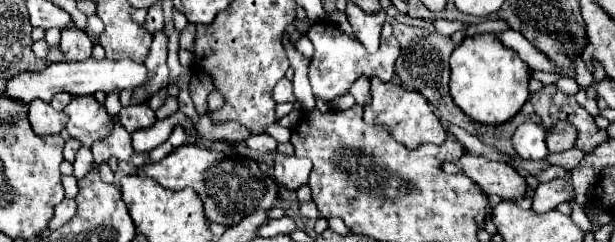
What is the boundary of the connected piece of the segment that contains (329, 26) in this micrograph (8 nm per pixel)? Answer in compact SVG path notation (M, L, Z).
M325 21L313 23L311 29L307 31L307 37L315 45L315 57L311 59L311 65L309 65L309 79L311 79L313 93L323 101L333 101L335 97L349 93L351 85L359 77L369 77L369 79L379 77L381 81L389 81L393 77L393 65L395 65L395 59L399 57L399 43L395 37L381 39L379 51L375 55L367 53L365 47L353 35L343 33L333 23L325 23Z

